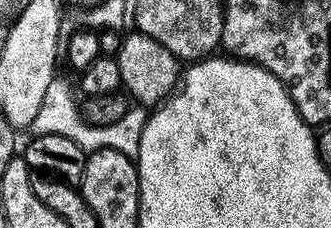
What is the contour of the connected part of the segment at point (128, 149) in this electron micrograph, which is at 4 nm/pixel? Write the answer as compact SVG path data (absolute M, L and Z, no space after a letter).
M54 77L47 93L43 97L43 105L39 105L39 113L35 113L31 124L31 131L34 136L58 135L75 141L87 153L107 149L119 149L123 154L132 156L137 150L137 140L141 133L141 125L147 118L146 112L141 109L131 109L119 120L109 127L96 127L88 123L81 116L81 108L78 100L73 100L73 91L61 80L61 77Z

